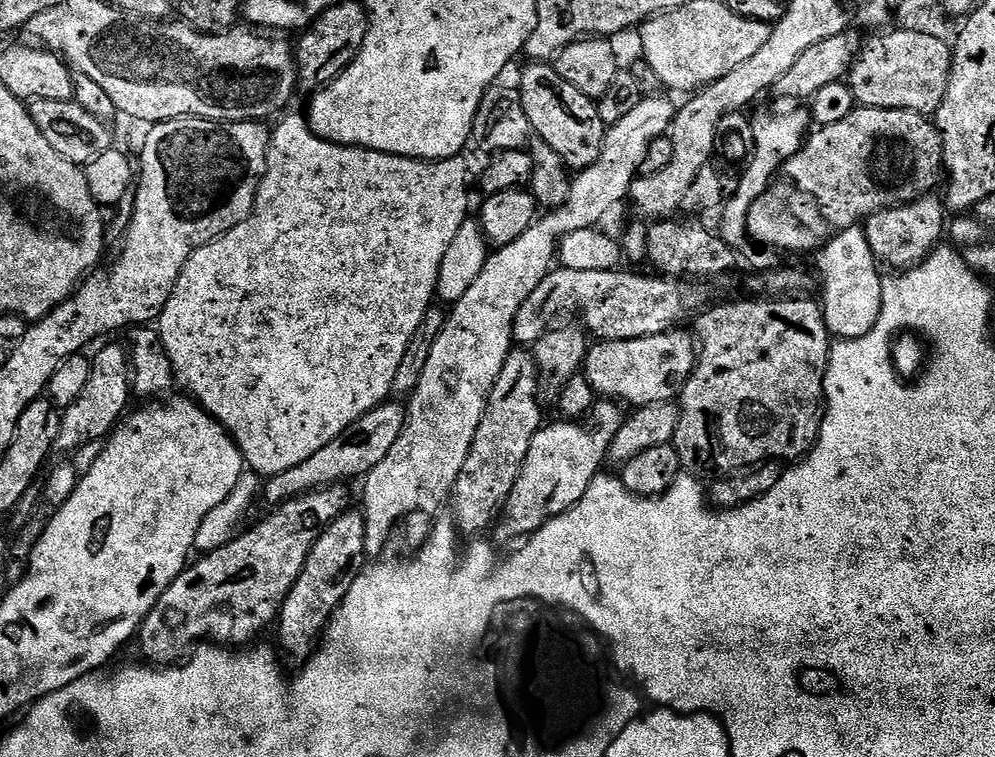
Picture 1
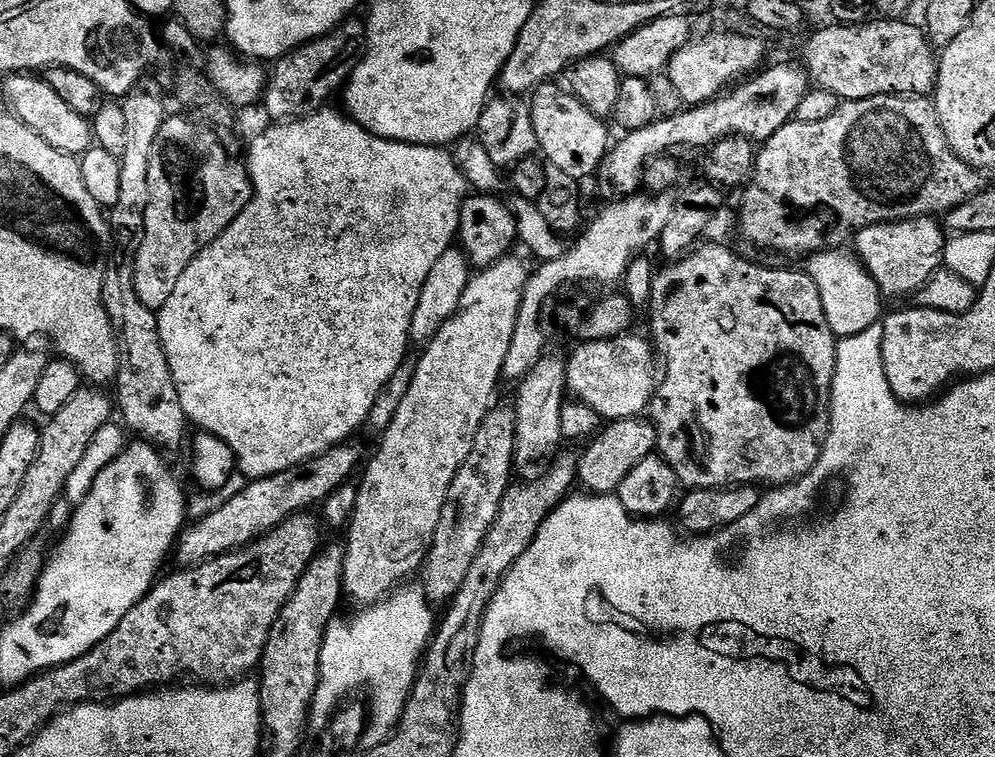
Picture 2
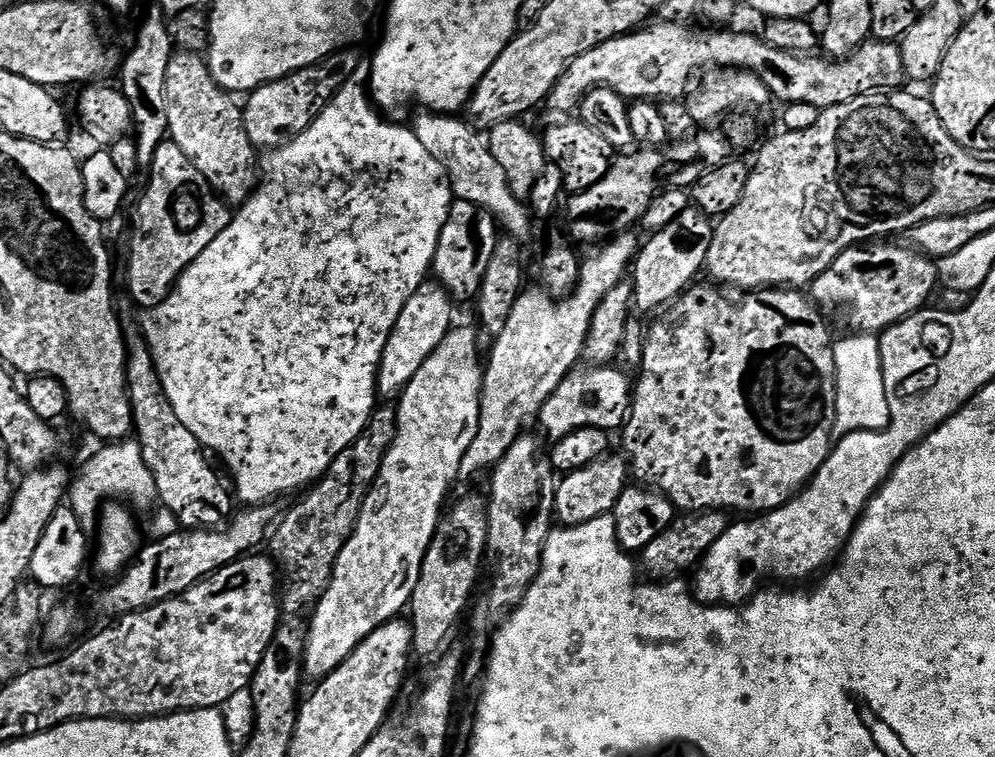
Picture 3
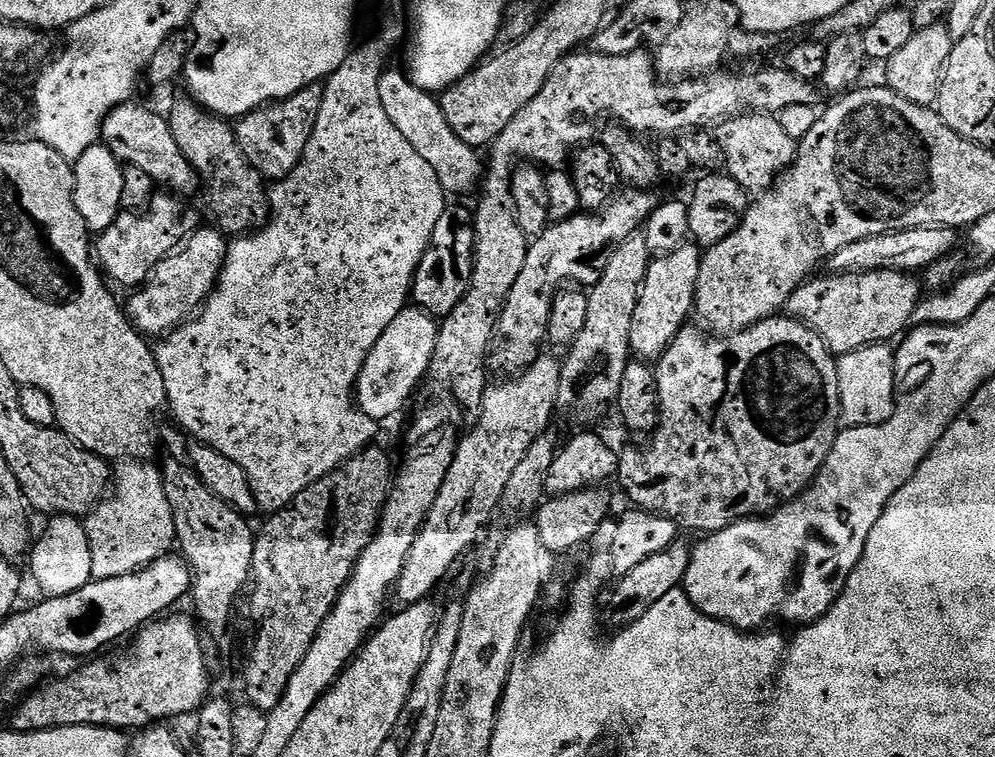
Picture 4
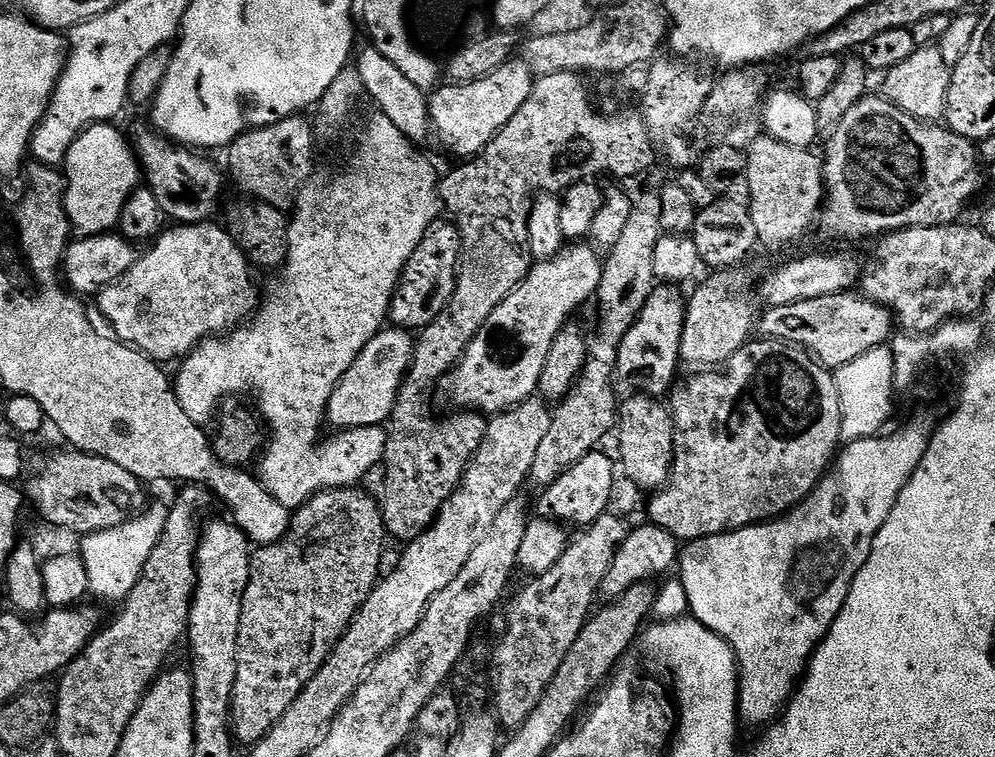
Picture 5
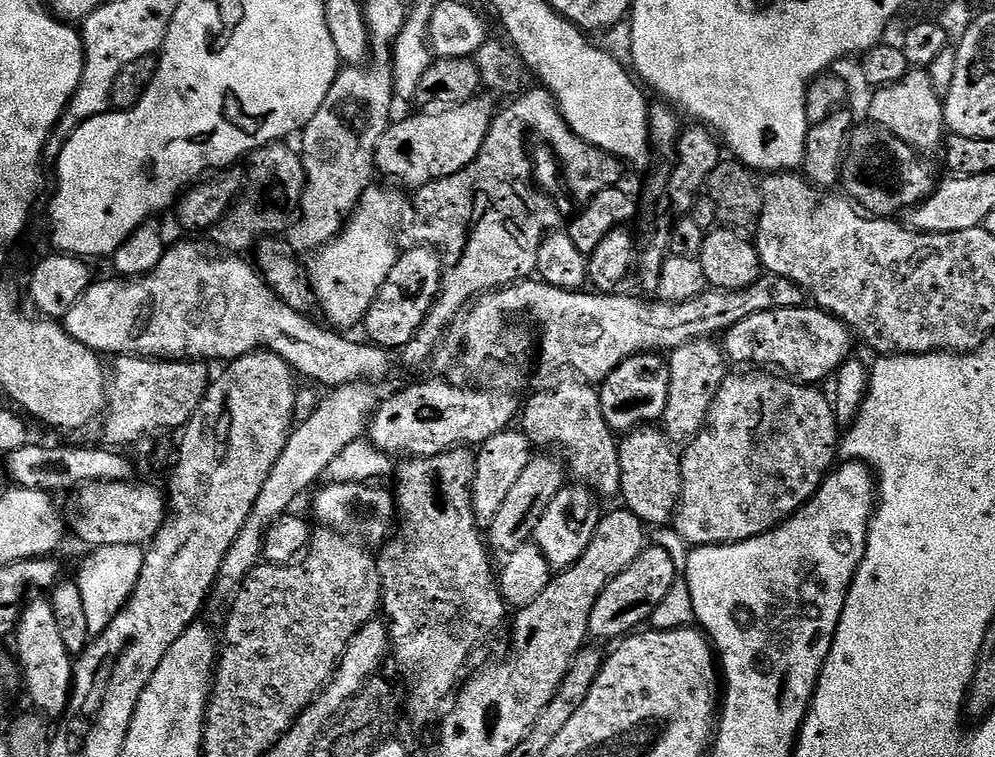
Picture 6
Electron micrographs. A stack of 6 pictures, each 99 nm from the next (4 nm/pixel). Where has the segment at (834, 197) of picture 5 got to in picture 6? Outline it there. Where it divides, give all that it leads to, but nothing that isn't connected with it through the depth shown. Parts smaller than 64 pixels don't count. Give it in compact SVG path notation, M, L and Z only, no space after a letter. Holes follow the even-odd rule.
M879 126L853 127L842 169L843 191L871 215L892 218L936 191L936 168L908 141ZM920 155L920 156L919 156ZM845 188L845 189L844 189ZM897 212L897 213L896 213Z

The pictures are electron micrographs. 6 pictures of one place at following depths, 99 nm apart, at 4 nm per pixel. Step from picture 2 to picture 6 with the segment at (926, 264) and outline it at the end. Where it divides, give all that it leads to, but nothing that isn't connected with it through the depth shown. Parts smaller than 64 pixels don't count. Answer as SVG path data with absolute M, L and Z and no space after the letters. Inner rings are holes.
M819 306L808 307L750 314L750 318L735 324L723 337L722 347L727 359L731 363L733 360L736 364L744 364L740 366L771 366L805 383L820 382L816 380L824 380L828 375L831 377L853 355L854 333L843 320L832 313Z

